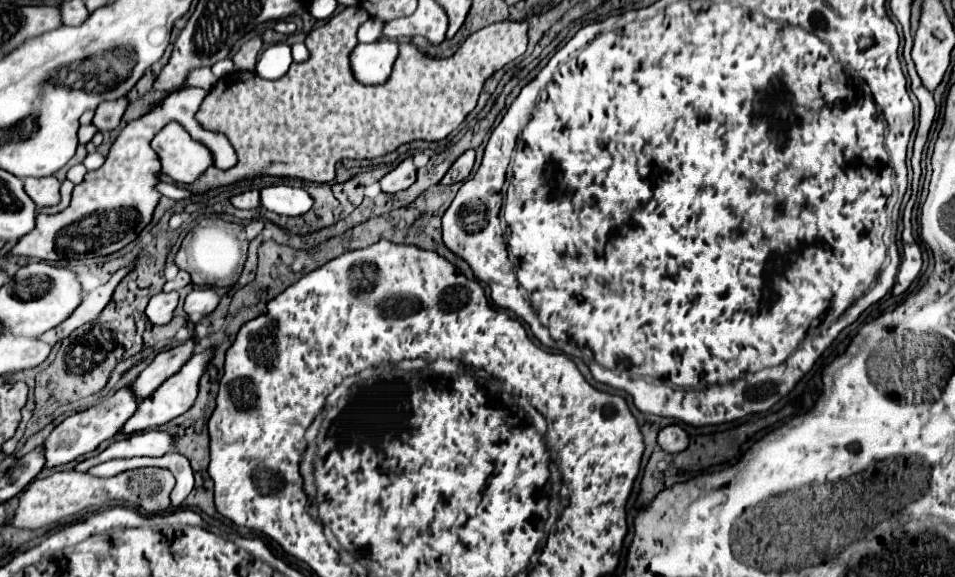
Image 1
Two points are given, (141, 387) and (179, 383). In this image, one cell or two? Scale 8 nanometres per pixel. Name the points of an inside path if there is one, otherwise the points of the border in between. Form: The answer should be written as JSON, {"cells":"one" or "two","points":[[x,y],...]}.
{"cells":"two","points":[[139,401],[153,394],[154,390],[157,390],[168,378],[176,374],[192,357],[192,354],[197,351]]}

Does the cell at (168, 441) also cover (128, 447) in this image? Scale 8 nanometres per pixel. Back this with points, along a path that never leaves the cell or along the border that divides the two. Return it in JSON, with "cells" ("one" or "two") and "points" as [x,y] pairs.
{"cells":"one","points":[[148,441]]}

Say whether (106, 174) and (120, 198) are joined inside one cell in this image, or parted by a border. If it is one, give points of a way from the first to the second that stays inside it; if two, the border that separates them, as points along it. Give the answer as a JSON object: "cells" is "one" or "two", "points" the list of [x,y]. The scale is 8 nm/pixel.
{"cells":"one","points":[[115,183],[113,198]]}

